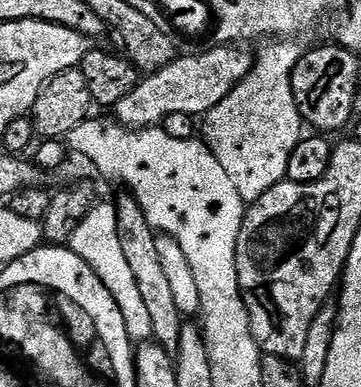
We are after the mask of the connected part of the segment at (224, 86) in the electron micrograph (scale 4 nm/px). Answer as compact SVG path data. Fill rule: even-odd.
M225 44L201 49L200 54L177 56L170 65L161 70L151 71L141 77L140 83L130 92L130 96L122 96L120 103L114 107L119 125L125 128L156 128L163 123L166 116L174 116L174 112L182 112L193 116L203 116L214 109L244 77L254 65L254 54L243 50L240 44Z

